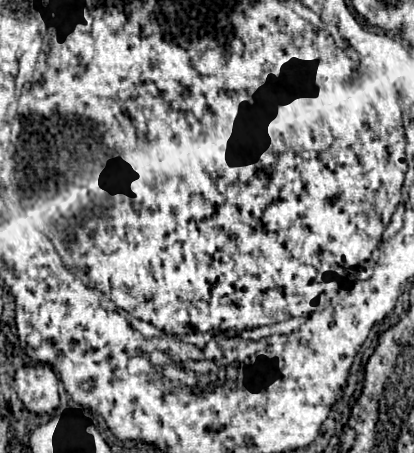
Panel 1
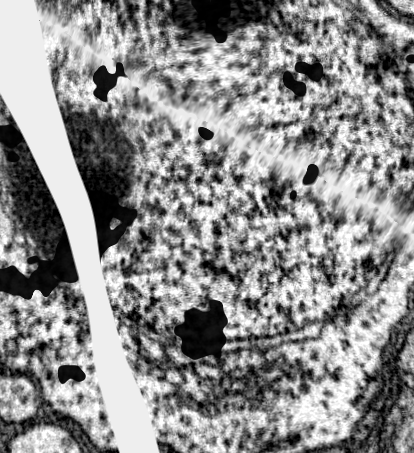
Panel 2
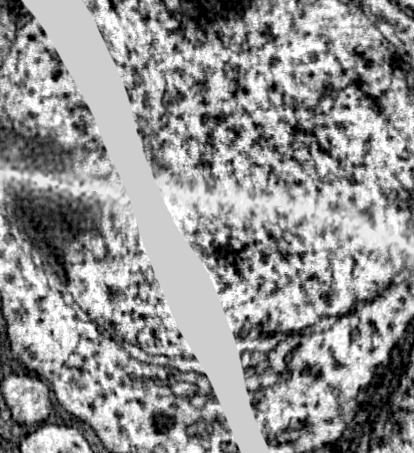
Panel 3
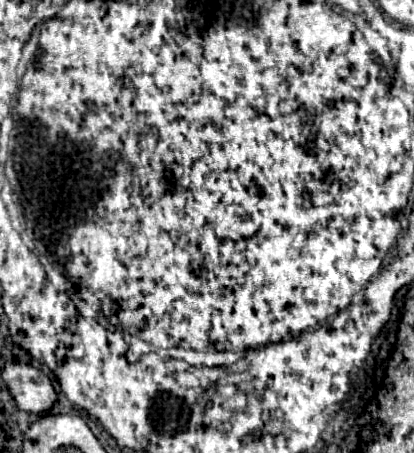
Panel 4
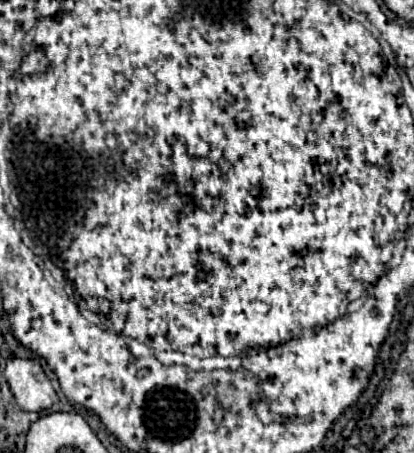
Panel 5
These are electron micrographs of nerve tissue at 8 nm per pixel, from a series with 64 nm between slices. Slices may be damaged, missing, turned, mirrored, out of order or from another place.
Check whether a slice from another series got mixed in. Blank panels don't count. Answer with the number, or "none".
none

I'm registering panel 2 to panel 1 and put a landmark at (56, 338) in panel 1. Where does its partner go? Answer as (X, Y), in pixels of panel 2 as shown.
(35, 348)

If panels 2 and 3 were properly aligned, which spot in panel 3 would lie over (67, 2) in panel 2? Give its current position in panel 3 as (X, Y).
(20, 17)

